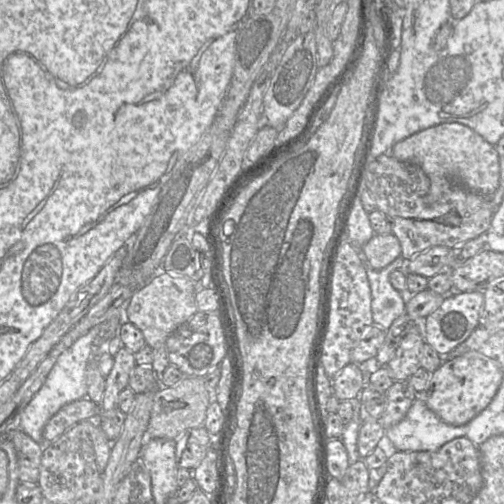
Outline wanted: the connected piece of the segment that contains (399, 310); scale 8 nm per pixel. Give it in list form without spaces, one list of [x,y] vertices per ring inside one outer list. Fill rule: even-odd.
[[[361,252],[367,278],[371,288],[371,309],[375,325],[387,331],[392,323],[406,312],[406,306],[401,292],[390,282],[390,274],[396,270],[405,270],[405,259],[396,258],[391,264],[381,270],[374,270]]]

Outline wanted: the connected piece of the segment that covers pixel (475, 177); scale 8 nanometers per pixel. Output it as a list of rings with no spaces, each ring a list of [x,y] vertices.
[[[443,123],[417,132],[396,143],[391,155],[401,162],[419,166],[428,176],[428,203],[438,201],[451,185],[460,185],[485,199],[490,199],[499,185],[500,167],[496,147],[461,123]]]

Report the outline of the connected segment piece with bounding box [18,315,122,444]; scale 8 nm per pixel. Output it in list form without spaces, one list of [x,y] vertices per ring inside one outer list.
[[[119,315],[108,319],[104,323],[92,328],[86,335],[76,340],[58,357],[42,387],[23,409],[19,417],[18,427],[36,443],[43,443],[43,429],[46,423],[63,406],[87,398],[85,371],[87,363],[92,357],[92,342],[96,337],[111,339],[118,336],[118,329],[121,324],[122,321]]]

